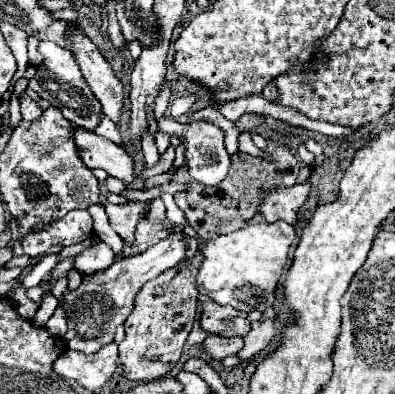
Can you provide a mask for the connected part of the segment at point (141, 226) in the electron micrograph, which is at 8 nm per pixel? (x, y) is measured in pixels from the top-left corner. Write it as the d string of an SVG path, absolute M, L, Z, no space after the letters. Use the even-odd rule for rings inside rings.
M144 219L136 227L136 239L134 239L134 243L124 243L122 257L138 255L138 253L150 249L154 243L166 239L168 237L168 231L172 227L174 227L174 223L170 223L170 221L166 221L166 223L152 223L148 219Z

